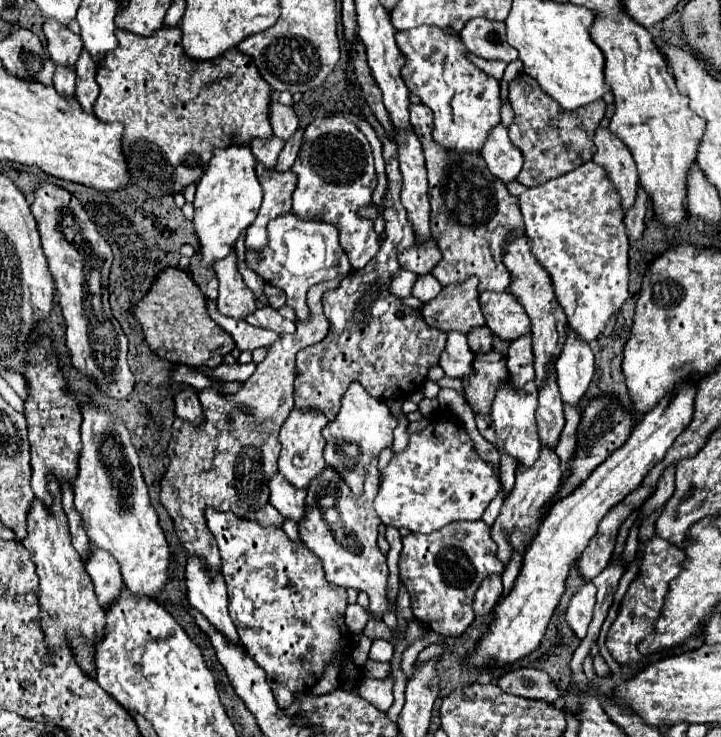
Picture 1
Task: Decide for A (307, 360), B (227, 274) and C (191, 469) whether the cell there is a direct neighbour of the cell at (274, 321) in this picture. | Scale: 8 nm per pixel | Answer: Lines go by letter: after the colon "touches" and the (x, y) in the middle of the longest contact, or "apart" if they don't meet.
A: apart
B: touches (250, 312)
C: touches (290, 333)

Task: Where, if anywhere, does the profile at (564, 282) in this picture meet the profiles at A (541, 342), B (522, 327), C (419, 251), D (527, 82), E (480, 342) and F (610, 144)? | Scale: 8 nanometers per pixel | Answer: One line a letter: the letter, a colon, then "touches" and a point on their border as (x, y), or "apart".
A: touches (549, 277)
B: apart
C: apart
D: touches (561, 174)
E: apart
F: touches (612, 183)

